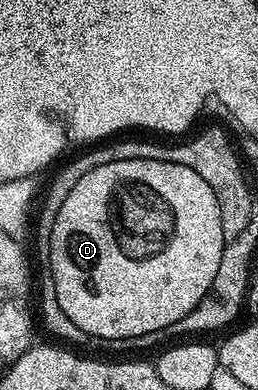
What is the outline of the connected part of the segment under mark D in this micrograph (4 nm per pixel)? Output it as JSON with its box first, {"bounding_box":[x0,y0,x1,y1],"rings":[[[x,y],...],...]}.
{"bounding_box":[46,155,226,341],"rings":[[[124,155],[114,163],[95,165],[78,184],[72,188],[70,195],[66,195],[58,215],[54,219],[54,227],[50,231],[50,247],[46,250],[48,257],[47,272],[54,279],[54,291],[58,295],[58,307],[82,331],[86,331],[89,338],[101,337],[104,341],[124,341],[135,339],[142,335],[150,335],[151,332],[161,331],[172,323],[177,323],[183,316],[190,314],[211,291],[211,283],[218,272],[222,253],[226,244],[222,235],[222,215],[218,207],[218,199],[214,199],[214,191],[198,171],[190,171],[182,163],[170,163],[153,155]]]}

